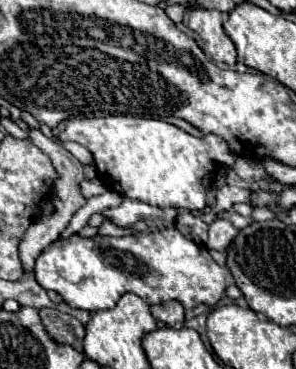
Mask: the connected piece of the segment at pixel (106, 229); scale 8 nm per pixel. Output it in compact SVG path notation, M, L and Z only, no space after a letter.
M104 221L104 223L100 225L98 233L100 233L100 235L130 235L130 233L134 233L134 231L132 231L132 229L122 229L122 227L116 227L116 225L110 223L110 221Z

